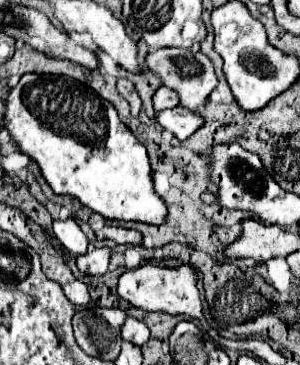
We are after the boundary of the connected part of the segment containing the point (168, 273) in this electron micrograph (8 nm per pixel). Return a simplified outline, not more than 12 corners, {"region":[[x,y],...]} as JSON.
{"region":[[141,265],[119,277],[117,293],[143,311],[203,315],[197,271]]}

